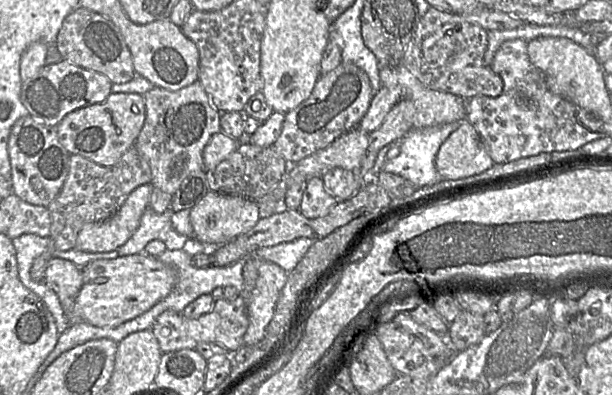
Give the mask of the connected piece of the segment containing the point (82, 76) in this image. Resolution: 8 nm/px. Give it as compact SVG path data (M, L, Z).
M69 61L45 64L21 86L22 104L39 123L55 128L70 112L103 102L111 93L112 82L103 74L82 68Z

